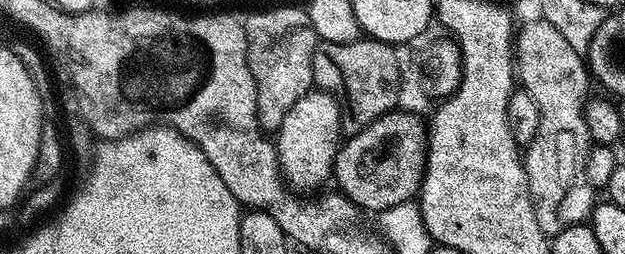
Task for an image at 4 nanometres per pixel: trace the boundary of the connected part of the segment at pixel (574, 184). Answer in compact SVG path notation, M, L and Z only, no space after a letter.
M543 18L530 20L521 28L519 25L514 54L519 85L538 106L538 130L522 159L538 226L551 238L570 226L585 223L594 207L594 189L586 178L590 137L584 117L590 72L585 59Z

